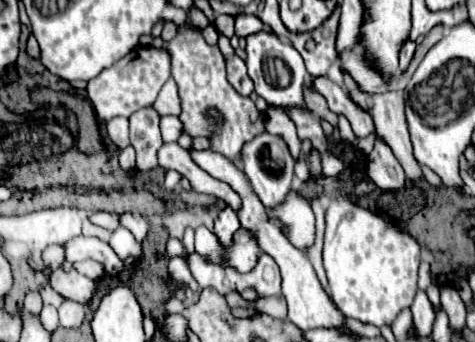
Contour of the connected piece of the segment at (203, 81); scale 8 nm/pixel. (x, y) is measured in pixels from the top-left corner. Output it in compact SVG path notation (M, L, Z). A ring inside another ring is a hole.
M190 25L178 27L178 33L172 41L164 45L164 49L170 55L170 69L172 77L178 85L180 95L180 121L184 125L184 133L190 137L202 135L210 139L210 149L216 153L222 153L230 161L240 165L240 151L244 143L252 141L256 135L264 133L264 113L258 113L254 101L250 97L238 95L238 91L228 83L226 79L226 67L224 57L218 49L218 45L208 45L202 37L202 31ZM208 109L218 109L224 115L224 125L216 125L214 119L208 119L204 113Z

